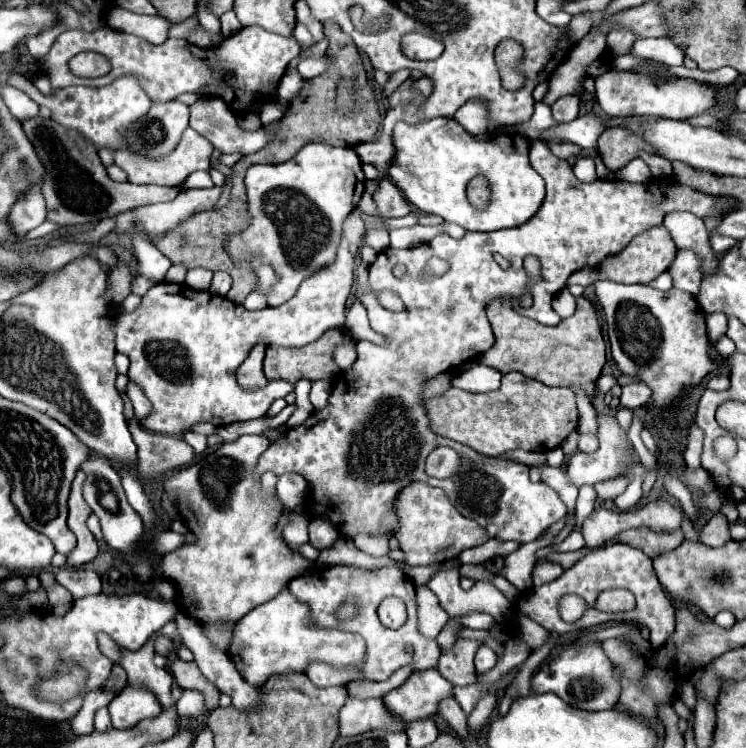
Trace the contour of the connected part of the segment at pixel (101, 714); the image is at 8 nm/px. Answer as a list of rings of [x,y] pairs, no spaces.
[[[101,708],[101,710],[95,712],[95,730],[97,730],[97,732],[107,732],[107,730],[111,730],[111,718],[109,718],[107,708]]]

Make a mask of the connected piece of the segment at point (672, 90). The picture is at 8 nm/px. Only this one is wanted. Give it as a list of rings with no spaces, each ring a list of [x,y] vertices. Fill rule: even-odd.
[[[609,70],[603,76],[595,78],[597,102],[607,116],[635,116],[635,114],[655,114],[675,120],[685,120],[695,114],[703,114],[715,104],[715,90],[707,84],[701,84],[691,78],[679,78],[661,82],[655,76],[633,74]]]

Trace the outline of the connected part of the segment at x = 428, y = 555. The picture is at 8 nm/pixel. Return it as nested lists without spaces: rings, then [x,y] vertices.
[[[413,484],[397,496],[397,516],[401,520],[397,540],[409,566],[425,566],[457,558],[465,548],[485,544],[489,534],[473,518],[463,516],[445,496],[443,490]]]

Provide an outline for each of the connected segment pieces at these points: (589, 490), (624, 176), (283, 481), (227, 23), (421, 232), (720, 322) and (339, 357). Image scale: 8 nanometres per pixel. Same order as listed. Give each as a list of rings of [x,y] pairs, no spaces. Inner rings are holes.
[[[583,486],[579,488],[579,498],[577,498],[577,518],[575,518],[575,528],[579,530],[583,520],[589,516],[589,512],[595,508],[595,500],[597,500],[597,492],[593,486]]]
[[[641,158],[631,160],[629,164],[623,166],[614,175],[617,180],[625,180],[625,182],[641,182],[643,184],[643,182],[651,180],[651,170]]]
[[[295,474],[279,476],[277,494],[287,508],[293,508],[305,496],[305,488],[307,488],[307,482],[303,480],[303,476],[295,476]]]
[[[231,10],[231,12],[227,12],[227,14],[223,14],[219,20],[221,20],[221,30],[223,30],[223,34],[225,34],[225,36],[231,36],[231,34],[239,32],[239,28],[243,28],[243,26],[241,26],[241,22],[237,20],[237,16],[235,16],[235,12],[233,12],[233,10]]]
[[[443,224],[433,226],[411,226],[411,228],[399,228],[391,232],[391,244],[389,248],[411,248],[423,242],[431,242],[439,232],[444,232]]]
[[[709,314],[707,316],[707,338],[709,338],[709,344],[715,346],[725,332],[727,332],[727,316]]]
[[[350,341],[348,343],[345,342],[345,344],[341,344],[339,348],[335,348],[333,358],[335,358],[335,364],[337,364],[341,371],[347,370],[347,368],[355,362],[355,358],[357,358],[356,343],[354,341]]]

